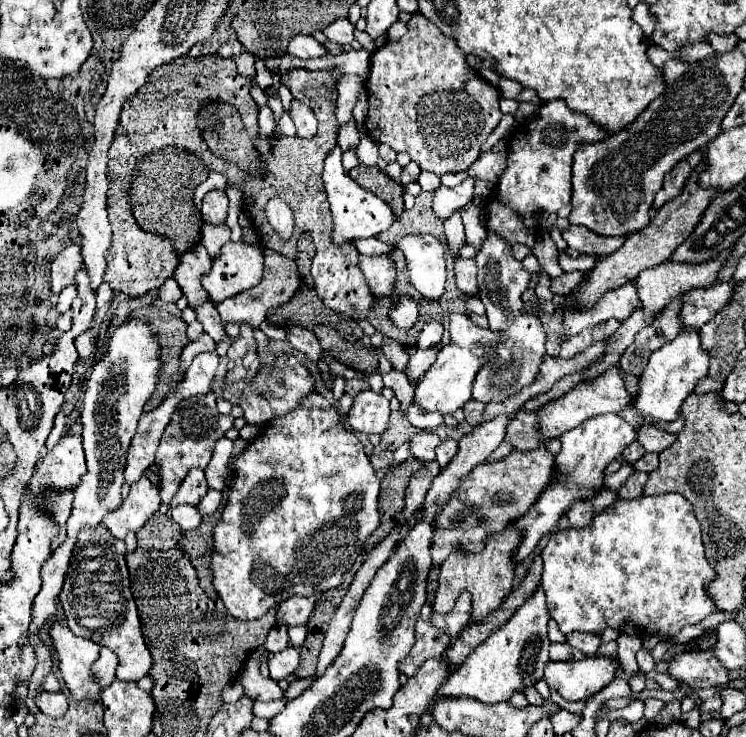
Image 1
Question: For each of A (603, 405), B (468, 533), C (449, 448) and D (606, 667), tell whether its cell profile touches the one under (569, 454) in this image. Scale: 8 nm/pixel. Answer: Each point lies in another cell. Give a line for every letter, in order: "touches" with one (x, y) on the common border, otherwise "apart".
A: touches (586, 419)
B: touches (543, 492)
C: apart
D: apart

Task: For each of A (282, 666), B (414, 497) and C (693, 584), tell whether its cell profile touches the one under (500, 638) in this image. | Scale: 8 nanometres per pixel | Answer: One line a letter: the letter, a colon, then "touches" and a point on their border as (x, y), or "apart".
A: apart
B: apart
C: touches (545, 601)

